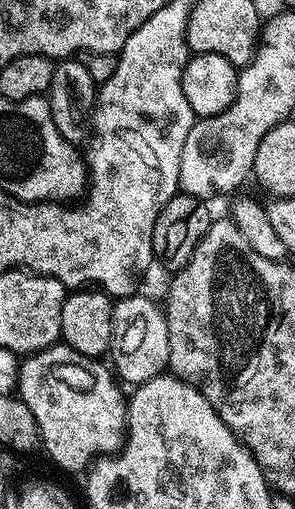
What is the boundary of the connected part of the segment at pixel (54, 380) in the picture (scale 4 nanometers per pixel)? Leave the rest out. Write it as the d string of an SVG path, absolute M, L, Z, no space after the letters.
M61 341L21 359L21 371L17 381L19 398L25 402L37 422L40 446L45 446L46 453L65 471L84 472L92 460L120 451L121 444L125 441L127 399L124 394L121 396L122 388L114 372L101 362L100 358L79 353L66 347Z

